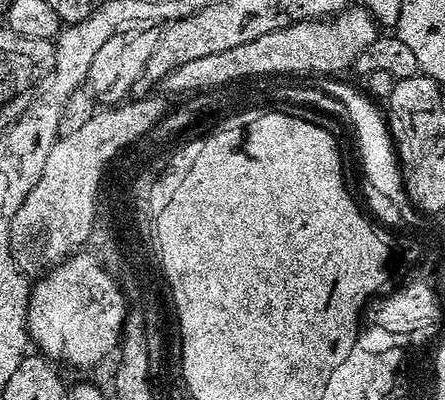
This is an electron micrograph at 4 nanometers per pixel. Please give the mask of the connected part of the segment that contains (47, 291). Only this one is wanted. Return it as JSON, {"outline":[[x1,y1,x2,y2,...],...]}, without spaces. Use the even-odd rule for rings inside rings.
{"outline":[[74,252,53,270,46,272,33,286,29,294,28,325,30,340,52,362,73,367,91,367,101,362,107,354,118,348,122,340,123,325,128,307,125,296,117,293,115,285,97,267,99,261,94,252]]}

